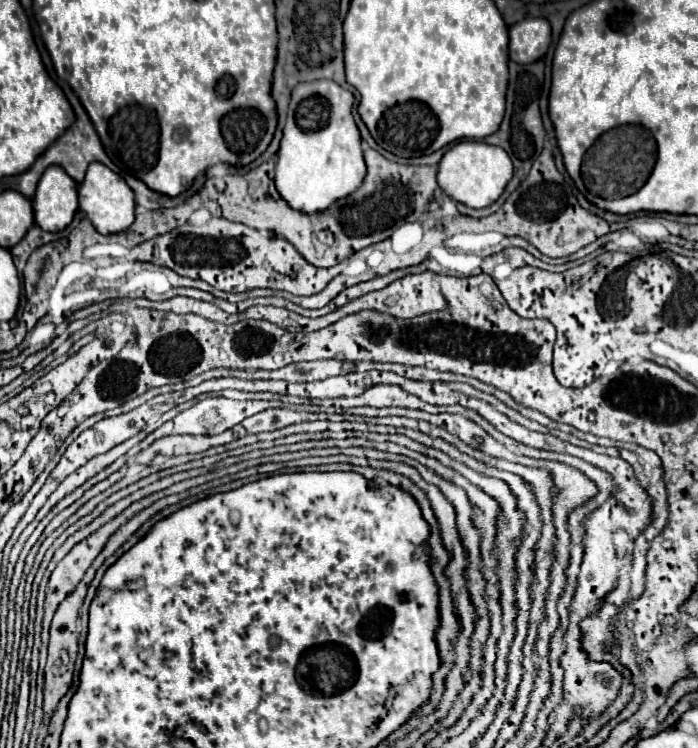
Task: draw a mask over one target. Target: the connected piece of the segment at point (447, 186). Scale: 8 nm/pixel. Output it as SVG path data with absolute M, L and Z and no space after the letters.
M458 142L454 144L438 166L438 186L456 202L462 202L470 208L486 208L500 198L506 184L514 174L512 160L500 146L490 146L484 142Z

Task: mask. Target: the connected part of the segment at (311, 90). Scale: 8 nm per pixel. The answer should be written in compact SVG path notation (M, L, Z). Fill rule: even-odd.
M332 80L300 82L300 86L292 90L286 126L284 126L280 150L278 150L276 176L274 176L276 190L290 208L304 214L320 214L328 210L334 202L350 196L362 186L366 178L366 162L364 162L364 154L360 146L362 136L352 116L352 104L354 104L354 94L350 90L344 90Z

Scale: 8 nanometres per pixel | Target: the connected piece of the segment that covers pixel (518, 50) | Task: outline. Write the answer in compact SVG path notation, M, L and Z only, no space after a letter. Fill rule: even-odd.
M524 18L510 26L510 60L530 64L548 52L552 40L550 22L546 18Z

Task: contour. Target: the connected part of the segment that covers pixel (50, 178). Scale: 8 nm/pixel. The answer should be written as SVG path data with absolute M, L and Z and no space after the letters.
M50 166L32 198L34 220L46 232L64 230L78 210L78 184L60 166Z

